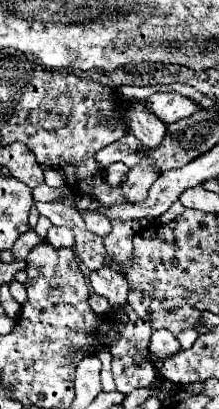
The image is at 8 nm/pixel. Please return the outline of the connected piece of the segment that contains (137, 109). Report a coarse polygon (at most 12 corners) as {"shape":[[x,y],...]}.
{"shape":[[131,100],[127,120],[145,150],[161,146],[167,126]]}

